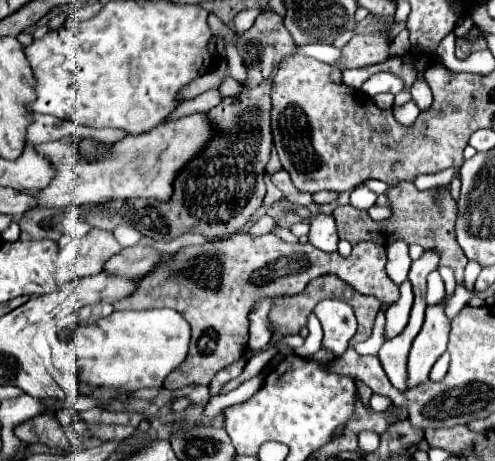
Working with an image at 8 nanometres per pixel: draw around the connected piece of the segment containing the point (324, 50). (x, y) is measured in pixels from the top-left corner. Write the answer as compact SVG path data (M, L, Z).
M306 45L298 46L298 53L324 61L324 63L336 63L336 59L340 57L340 49L336 49L334 45Z

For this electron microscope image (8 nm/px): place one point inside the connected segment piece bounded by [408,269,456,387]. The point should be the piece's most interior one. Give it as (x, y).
(431, 342)

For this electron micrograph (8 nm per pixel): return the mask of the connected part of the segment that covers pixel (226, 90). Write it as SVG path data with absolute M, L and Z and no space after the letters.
M226 79L222 83L222 87L220 87L222 97L238 97L240 91L242 91L242 85L238 81L234 81L234 79Z

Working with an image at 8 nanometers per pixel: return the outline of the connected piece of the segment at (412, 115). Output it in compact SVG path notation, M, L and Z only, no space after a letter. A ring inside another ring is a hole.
M410 99L410 101L404 103L402 107L392 107L392 113L394 113L394 117L396 117L402 125L412 125L414 119L416 119L416 115L420 113L420 109L418 109L418 105Z

